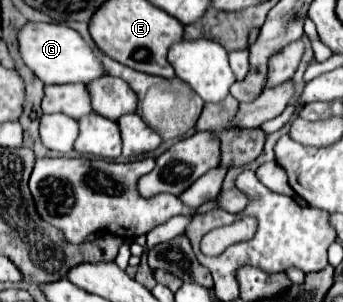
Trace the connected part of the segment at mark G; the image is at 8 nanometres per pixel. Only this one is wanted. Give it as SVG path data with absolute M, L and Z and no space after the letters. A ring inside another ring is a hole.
M28 22L20 30L20 54L28 68L44 82L44 84L88 84L106 74L104 64L98 60L94 48L86 44L80 32L72 30L66 24L42 24Z

